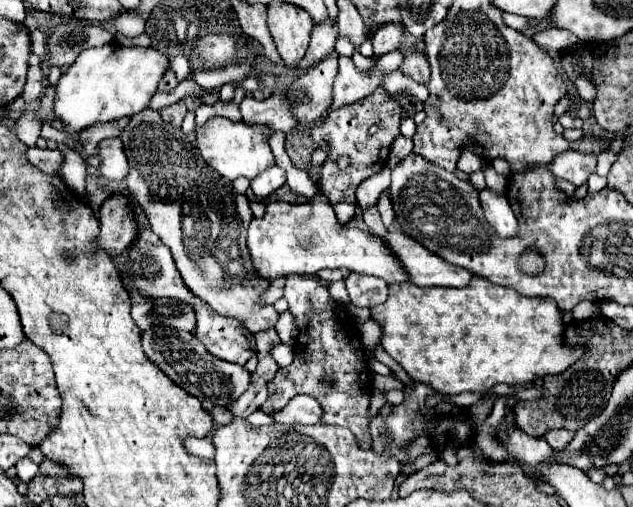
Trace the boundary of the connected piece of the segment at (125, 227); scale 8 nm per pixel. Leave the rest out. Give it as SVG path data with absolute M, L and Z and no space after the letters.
M119 194L111 196L101 204L99 222L101 230L95 238L95 244L109 256L123 252L135 238L135 220L131 204Z

